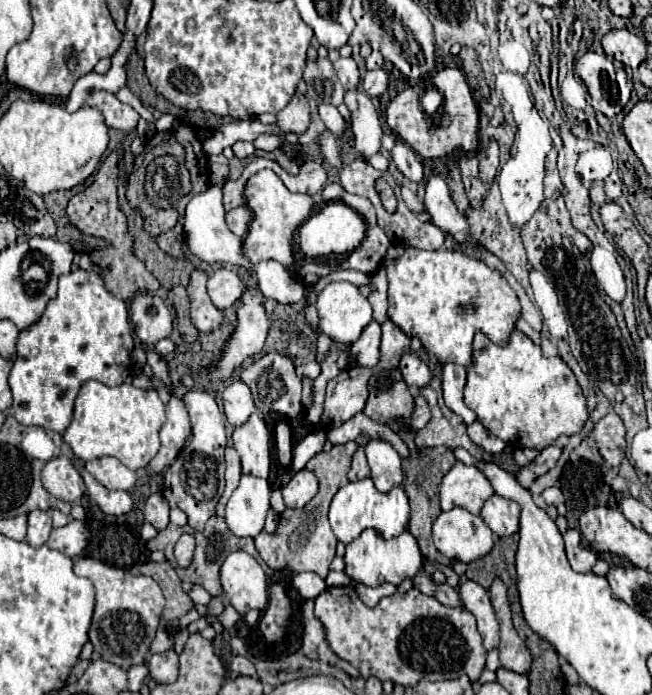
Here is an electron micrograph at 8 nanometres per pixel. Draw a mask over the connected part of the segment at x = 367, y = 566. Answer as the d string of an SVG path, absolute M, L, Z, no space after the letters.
M366 529L358 539L354 539L350 545L346 545L344 563L346 563L344 573L350 577L352 585L362 583L368 587L376 587L382 583L398 585L404 579L412 579L416 573L422 571L424 557L418 549L416 539L408 531L404 531L402 535L398 535L394 539L384 539L376 531Z

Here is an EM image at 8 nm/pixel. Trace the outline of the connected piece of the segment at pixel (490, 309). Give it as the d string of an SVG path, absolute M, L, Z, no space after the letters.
M406 247L402 259L386 265L388 273L388 315L390 321L400 327L408 337L418 337L430 359L436 363L456 363L462 367L472 365L472 339L476 333L486 335L496 345L506 345L512 331L516 329L516 321L520 317L520 301L510 283L484 261L466 255L464 251L454 249L438 249L426 251L416 247Z

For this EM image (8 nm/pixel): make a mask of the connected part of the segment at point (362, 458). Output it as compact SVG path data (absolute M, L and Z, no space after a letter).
M360 449L360 451L356 451L356 455L352 459L348 479L350 481L360 481L360 479L364 479L368 475L370 475L370 469L368 469L368 463L366 463L366 455L364 455L364 449Z

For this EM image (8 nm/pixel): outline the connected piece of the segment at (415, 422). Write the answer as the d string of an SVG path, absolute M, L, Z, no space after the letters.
M422 395L416 397L416 407L414 407L414 413L412 413L412 429L418 431L422 429L430 419L430 409L428 409L428 403Z

